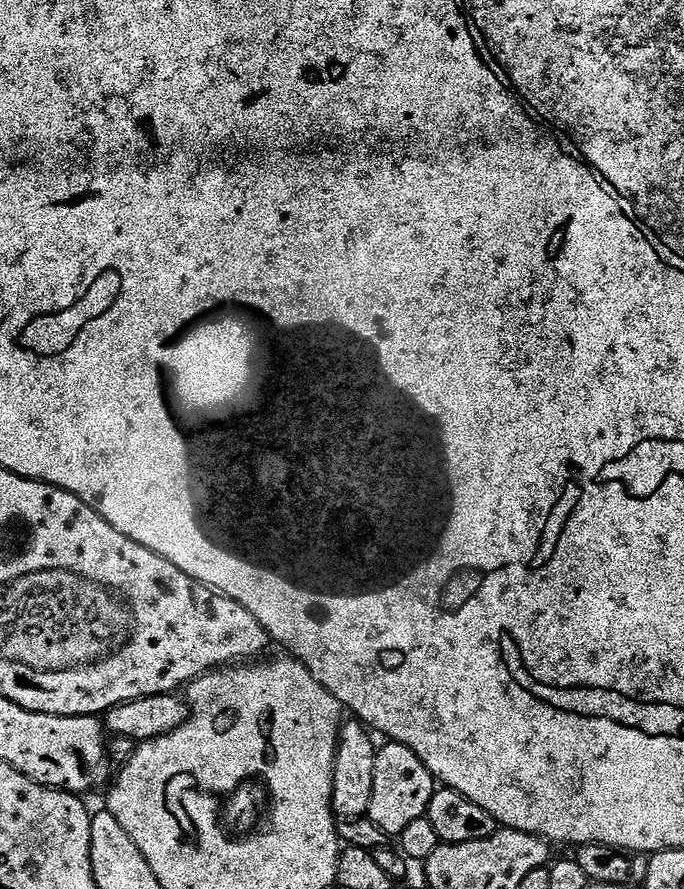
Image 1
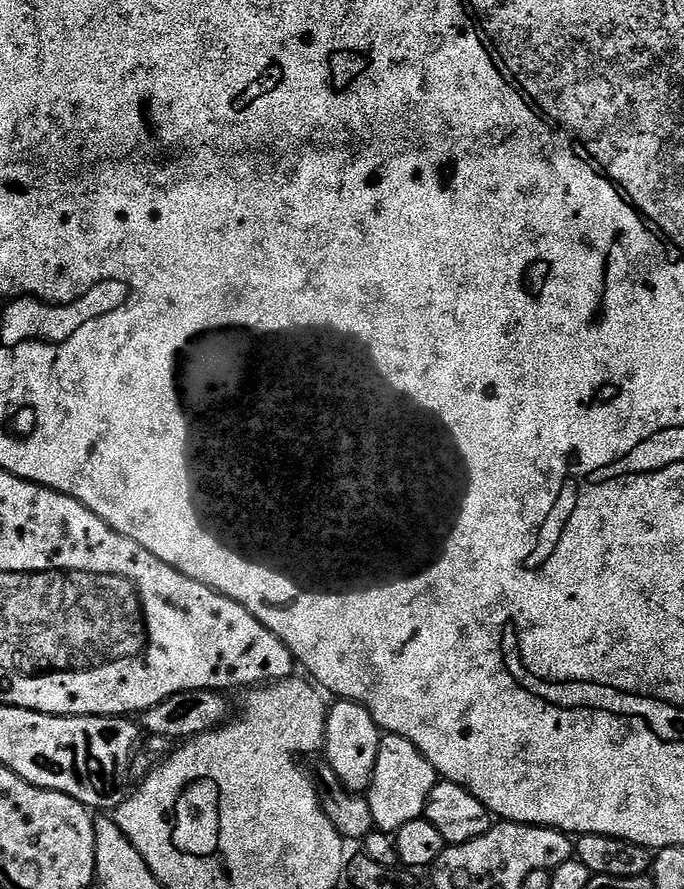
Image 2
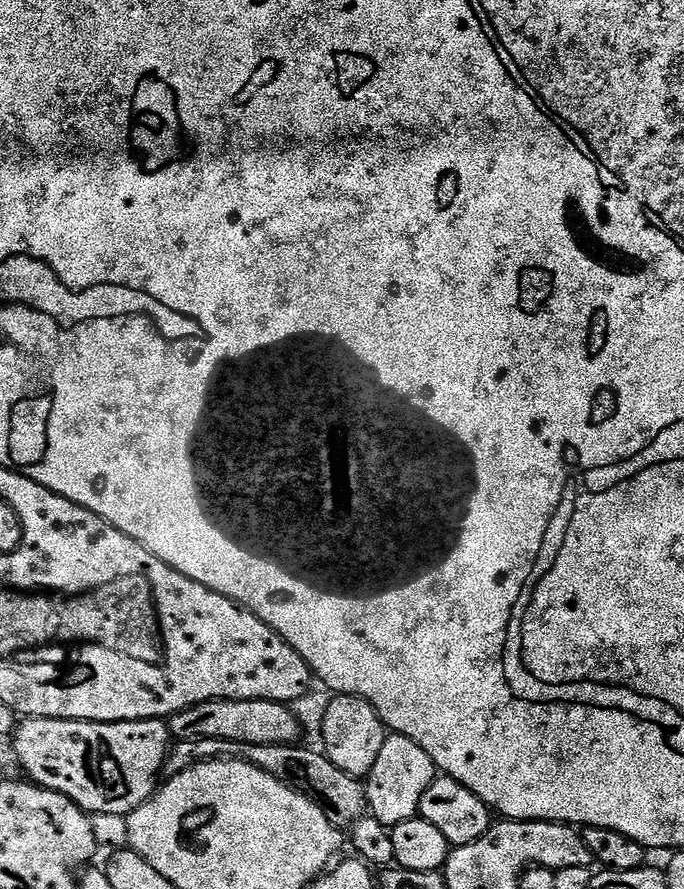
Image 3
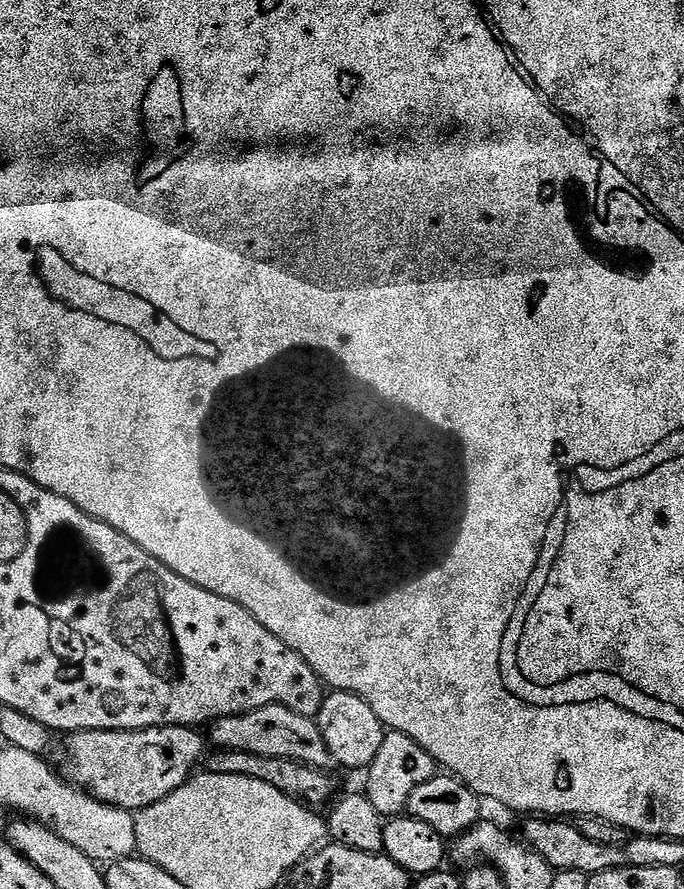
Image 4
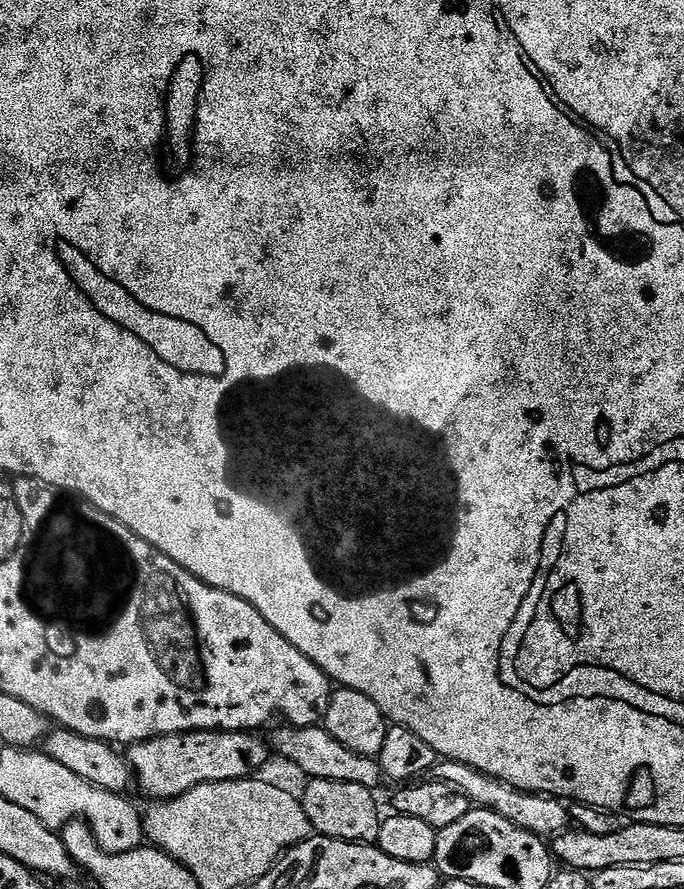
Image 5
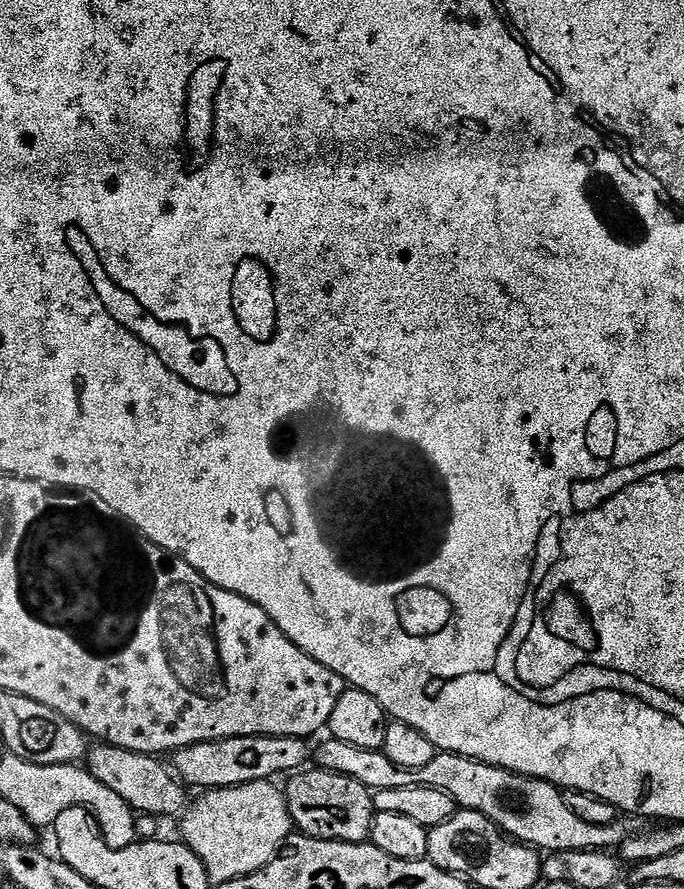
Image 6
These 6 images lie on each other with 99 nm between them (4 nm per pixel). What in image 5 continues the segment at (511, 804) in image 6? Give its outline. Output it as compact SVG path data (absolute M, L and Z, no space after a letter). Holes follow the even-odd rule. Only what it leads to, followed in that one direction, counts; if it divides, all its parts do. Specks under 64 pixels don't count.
M283 726L270 739L270 748L284 760L289 760L296 768L305 772L305 777L313 780L329 780L330 782L350 782L358 786L379 789L382 773L380 771L379 759L354 754L354 750L346 750L338 738L334 738L322 726L315 728L294 728ZM453 760L437 762L430 769L430 776L438 782L450 782L450 786L458 786L458 790L462 790L462 794L466 794L473 805L494 810L502 814L502 818L510 818L514 826L522 826L522 830L530 830L541 838L555 838L569 827L569 809L555 796L545 796L539 792L523 792L506 782L495 780L493 776L487 776L462 762Z

